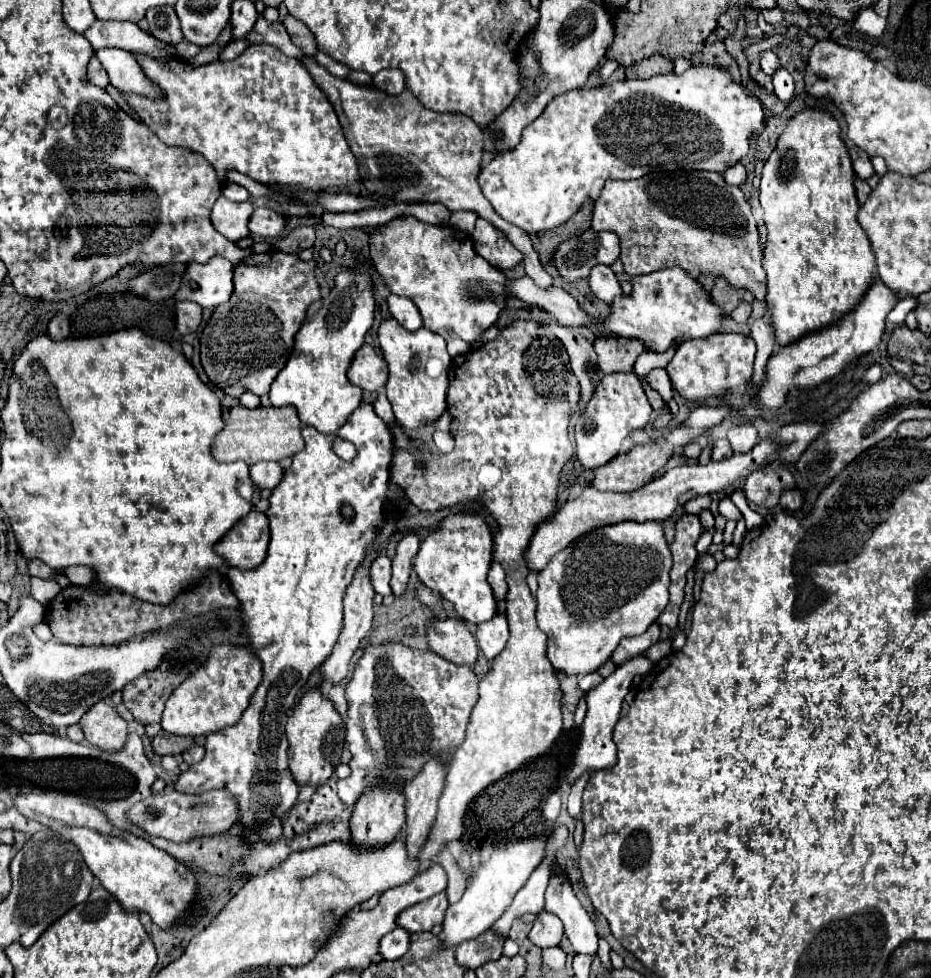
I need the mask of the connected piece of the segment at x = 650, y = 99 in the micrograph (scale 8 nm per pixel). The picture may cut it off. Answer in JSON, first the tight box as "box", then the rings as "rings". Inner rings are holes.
{"box":[478,67,764,233],"rings":[[[690,67],[686,73],[682,75],[658,75],[652,77],[648,81],[642,79],[626,79],[626,81],[616,81],[612,85],[600,85],[600,87],[592,87],[592,89],[572,89],[564,95],[558,95],[554,101],[550,101],[550,105],[524,129],[520,145],[516,145],[512,151],[504,151],[498,153],[490,165],[486,165],[480,175],[478,175],[478,183],[482,187],[482,193],[486,195],[486,199],[492,203],[494,211],[504,217],[504,221],[518,225],[520,229],[524,229],[526,233],[536,233],[536,231],[546,231],[546,229],[554,229],[558,225],[562,225],[566,219],[570,219],[580,205],[592,197],[594,201],[598,199],[606,179],[636,179],[642,177],[650,171],[656,169],[704,169],[704,171],[716,171],[716,173],[724,173],[730,165],[740,163],[744,157],[748,157],[750,153],[750,135],[754,131],[758,131],[764,123],[764,113],[762,113],[762,105],[756,97],[748,97],[742,89],[742,85],[734,83],[730,73],[726,69],[718,69],[718,67]]]}

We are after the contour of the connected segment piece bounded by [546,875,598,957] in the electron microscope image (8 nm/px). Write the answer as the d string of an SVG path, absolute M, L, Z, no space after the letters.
M560 875L552 877L546 889L546 911L558 915L558 919L564 923L564 935L568 937L576 953L586 953L592 957L596 955L596 925L572 893L572 885Z

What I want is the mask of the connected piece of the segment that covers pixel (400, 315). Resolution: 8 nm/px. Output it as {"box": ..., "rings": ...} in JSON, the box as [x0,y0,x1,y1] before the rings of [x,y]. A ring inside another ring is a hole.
{"box":[388,295,422,331],"rings":[[[390,295],[388,297],[388,307],[392,317],[406,327],[408,331],[416,331],[422,327],[422,317],[418,307],[408,299],[408,297],[398,297],[398,295]]]}

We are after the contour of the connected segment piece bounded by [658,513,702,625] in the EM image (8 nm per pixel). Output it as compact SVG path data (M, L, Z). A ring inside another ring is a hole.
M682 515L676 521L676 539L672 545L672 571L670 571L669 594L670 603L666 605L664 613L658 617L660 625L676 625L678 611L684 601L684 585L686 585L686 571L696 563L696 541L702 535L702 525L698 515Z

